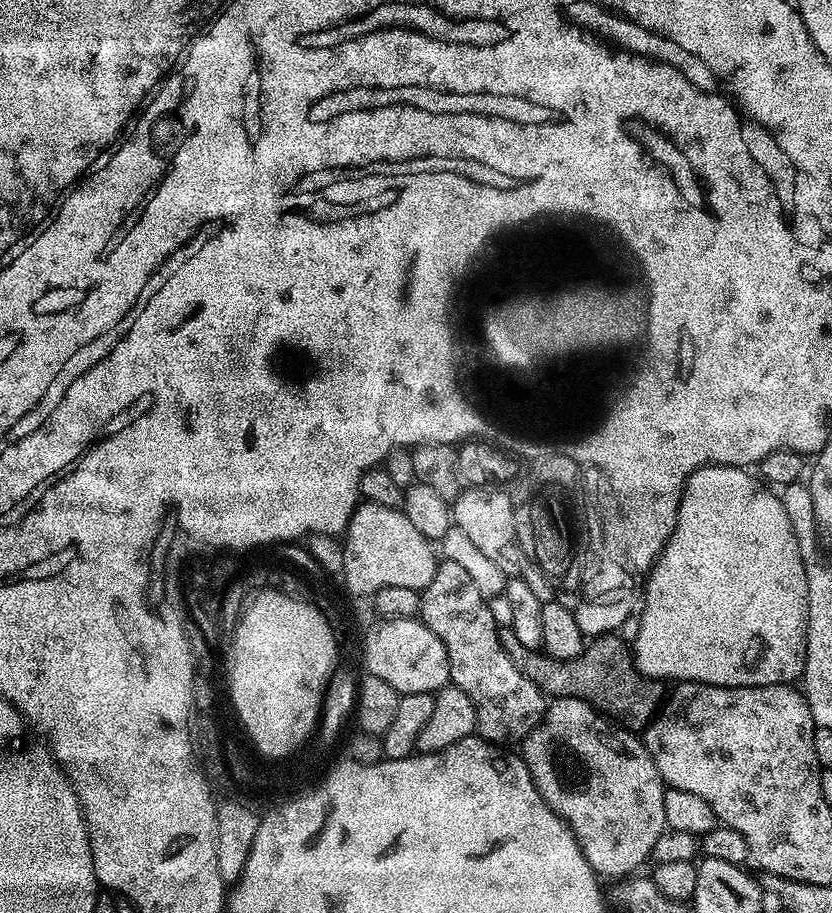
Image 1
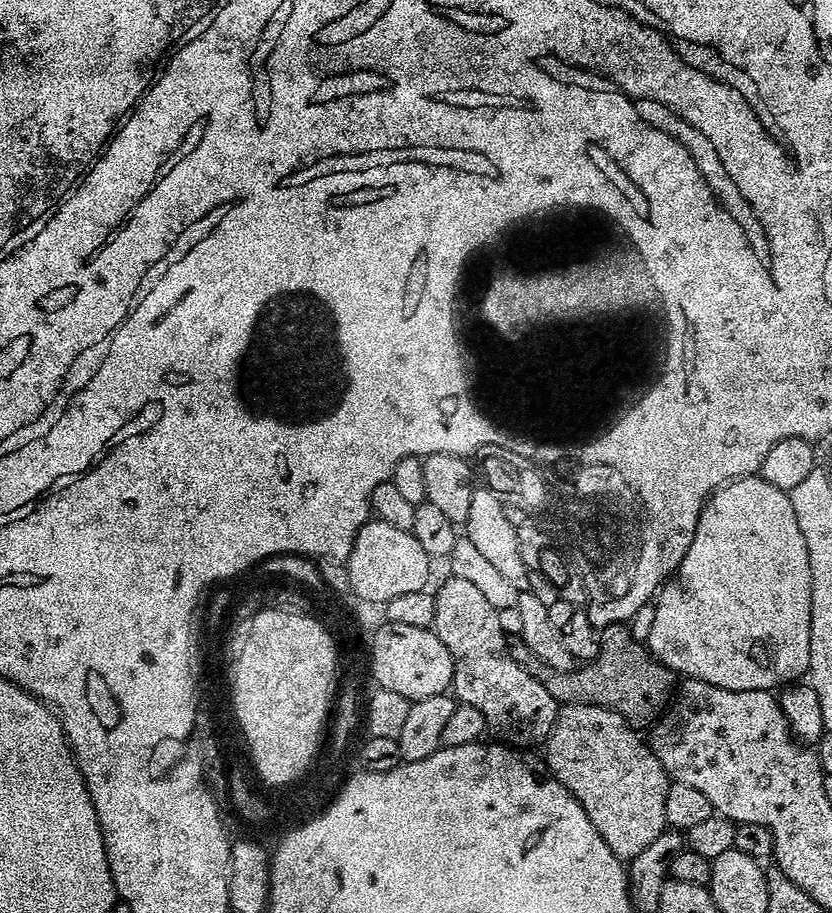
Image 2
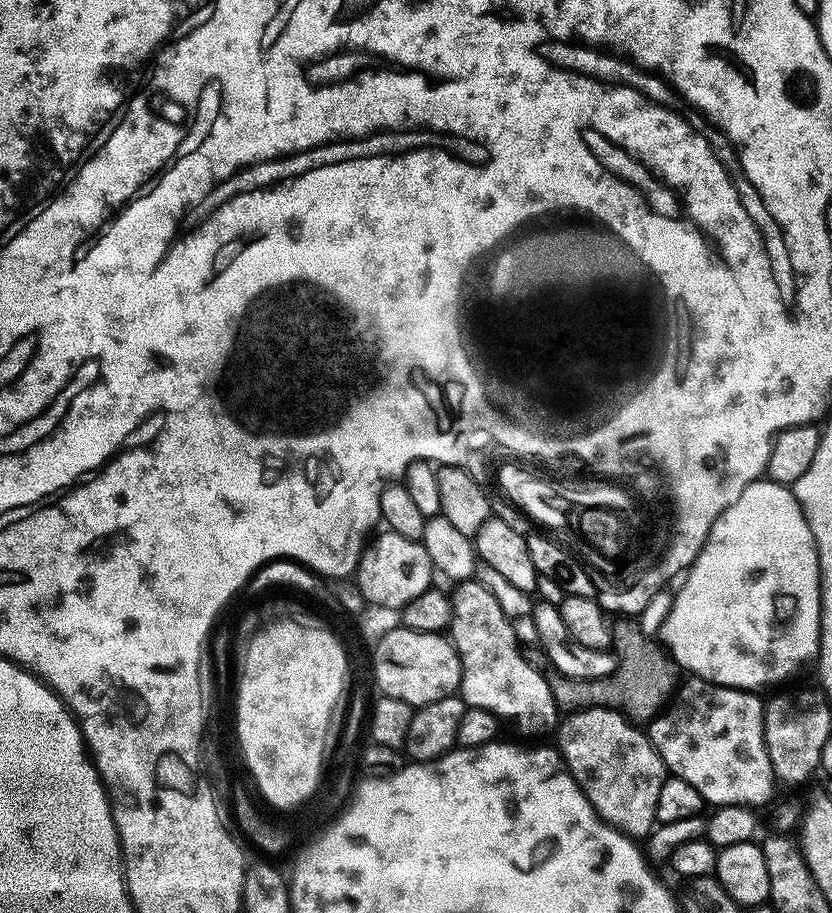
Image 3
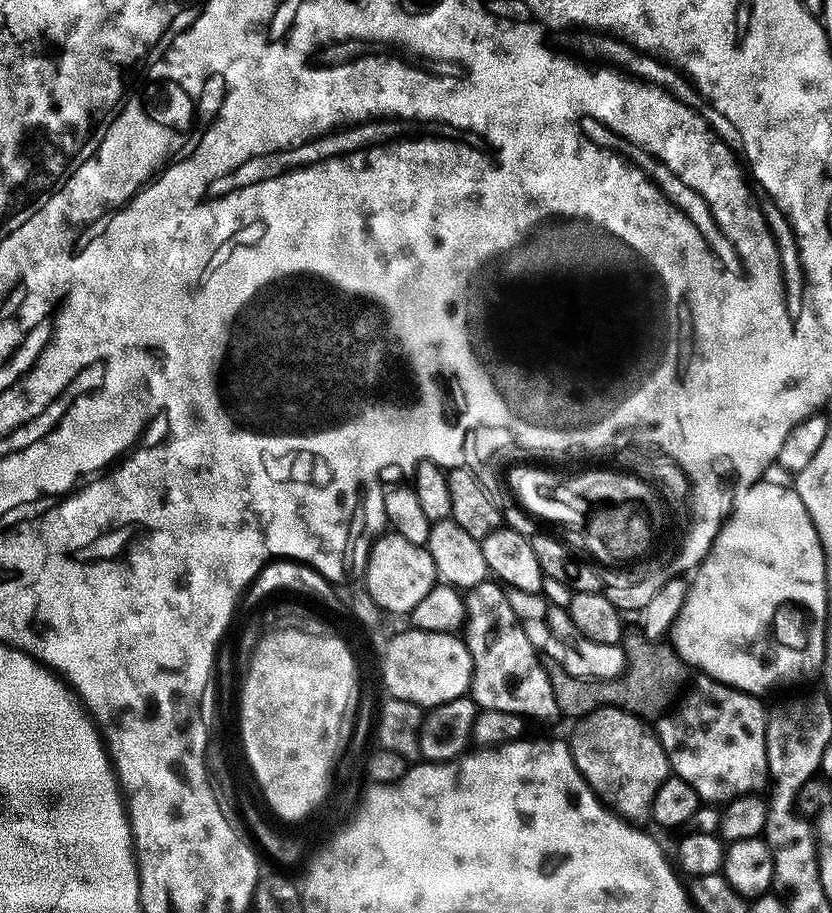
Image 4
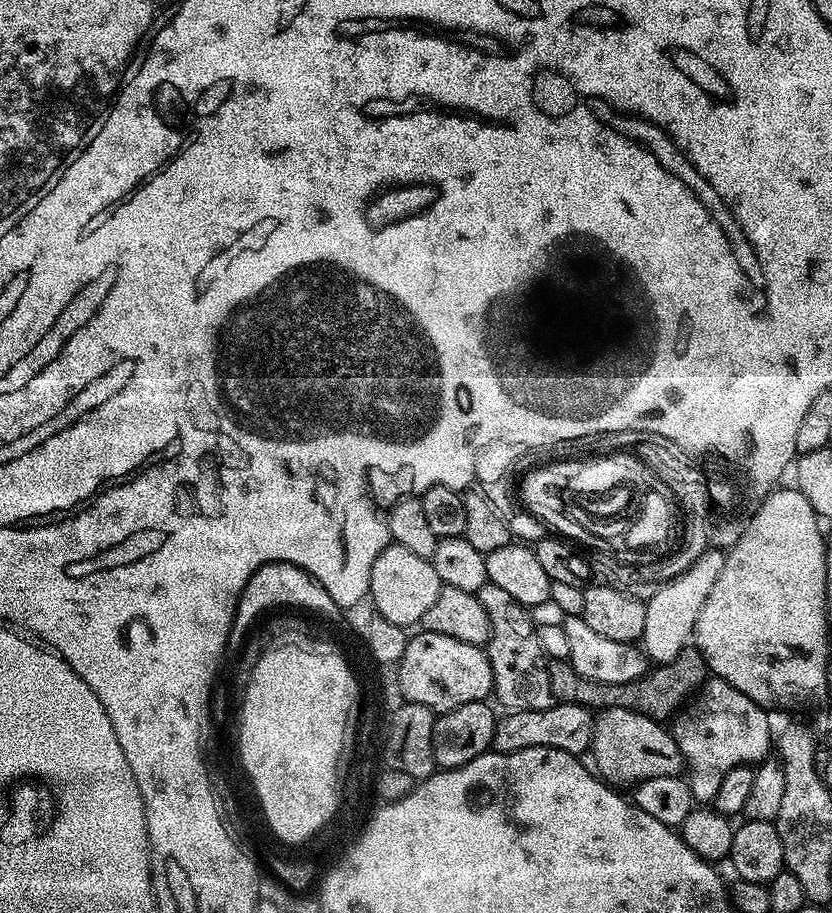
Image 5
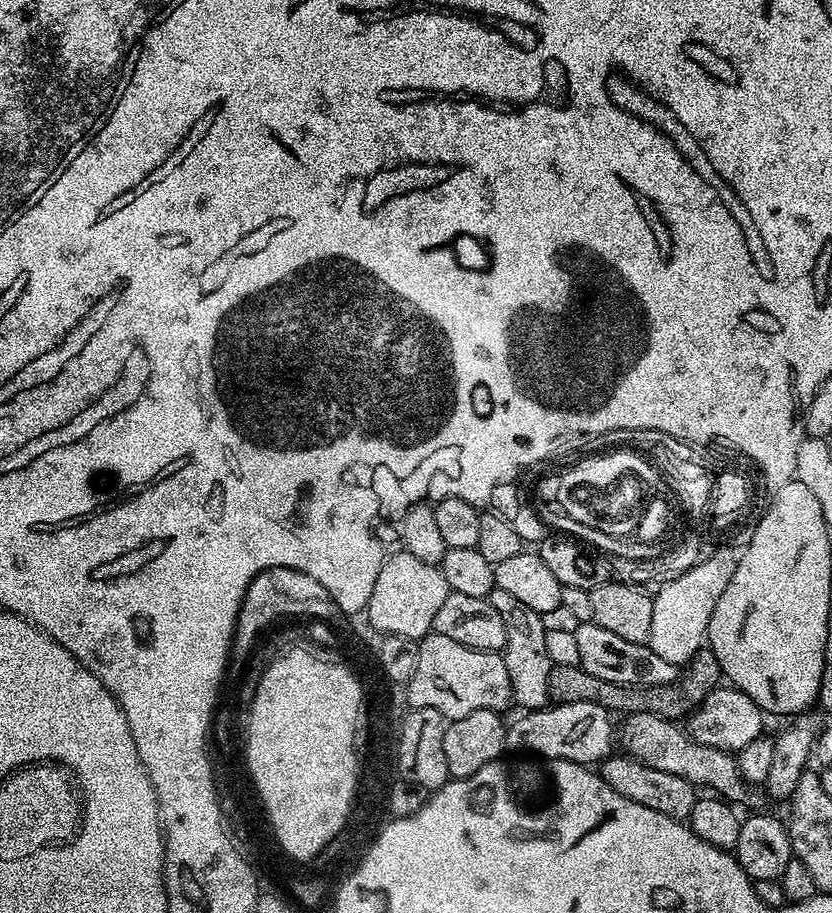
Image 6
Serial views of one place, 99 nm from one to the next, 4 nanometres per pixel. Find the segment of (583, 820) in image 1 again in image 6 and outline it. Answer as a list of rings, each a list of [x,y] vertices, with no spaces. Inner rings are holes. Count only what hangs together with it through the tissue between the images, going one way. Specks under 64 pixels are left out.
[[[633,712],[625,715],[624,729],[620,732],[620,740],[624,743],[623,751],[629,757],[654,770],[666,770],[666,774],[678,774],[686,778],[694,786],[705,784],[705,789],[729,801],[737,802],[750,792],[749,785],[744,783],[740,767],[736,764],[736,756],[731,752],[723,752],[710,746],[702,746],[694,742],[692,737],[679,723],[663,720],[654,714],[638,714]]]

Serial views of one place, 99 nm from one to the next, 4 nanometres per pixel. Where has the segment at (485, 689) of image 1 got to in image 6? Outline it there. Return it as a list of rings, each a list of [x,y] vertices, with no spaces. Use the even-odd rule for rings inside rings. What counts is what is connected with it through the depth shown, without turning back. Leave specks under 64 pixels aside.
[[[493,588],[487,600],[502,614],[502,622],[506,624],[506,642],[502,655],[506,662],[506,674],[510,676],[513,701],[524,710],[545,707],[549,703],[548,687],[550,686],[550,670],[552,659],[546,654],[546,629],[542,626],[540,613],[530,610],[518,598],[501,588]]]

